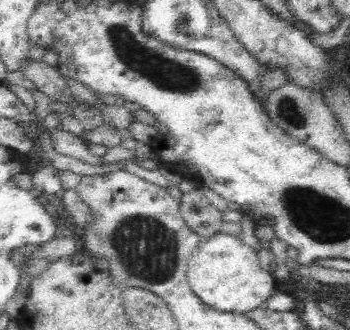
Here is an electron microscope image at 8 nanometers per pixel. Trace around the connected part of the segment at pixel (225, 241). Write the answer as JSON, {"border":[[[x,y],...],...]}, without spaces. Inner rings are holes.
{"border":[[[218,233],[200,240],[187,270],[193,293],[219,312],[246,314],[262,307],[276,290],[276,280],[260,266],[256,255],[237,235]]]}

